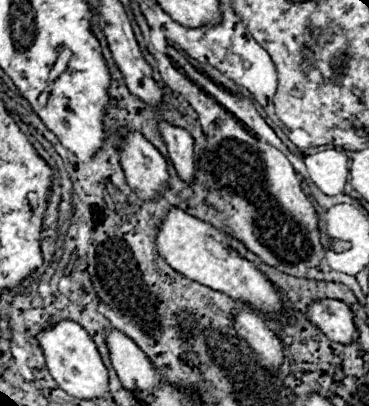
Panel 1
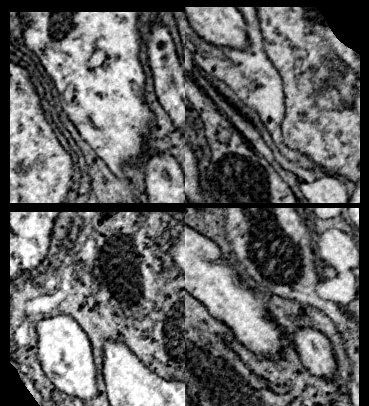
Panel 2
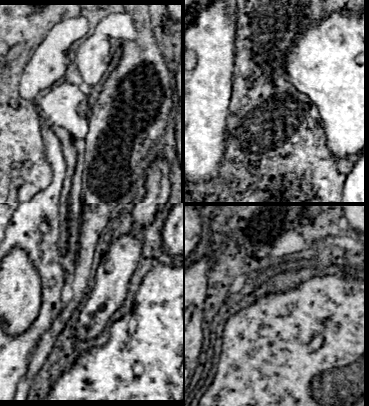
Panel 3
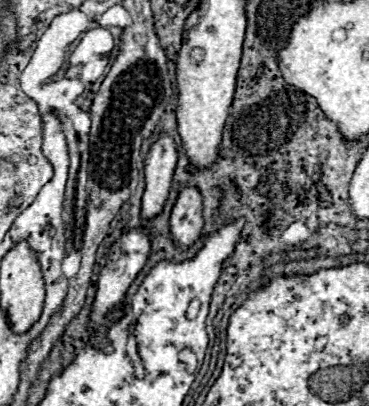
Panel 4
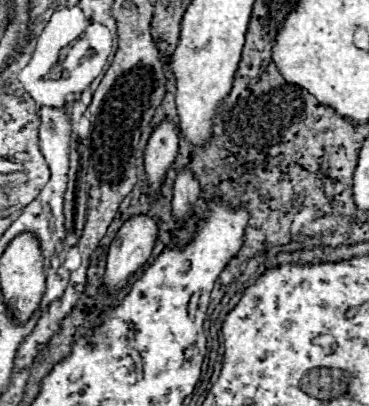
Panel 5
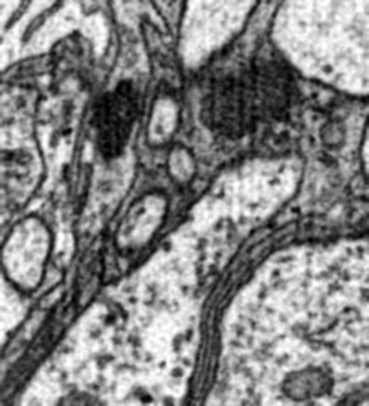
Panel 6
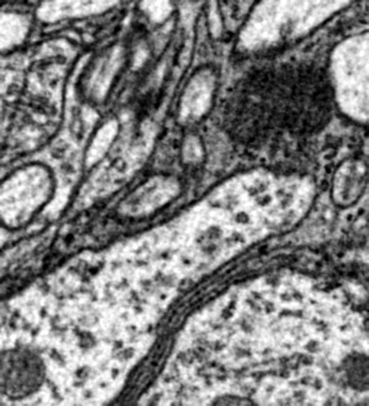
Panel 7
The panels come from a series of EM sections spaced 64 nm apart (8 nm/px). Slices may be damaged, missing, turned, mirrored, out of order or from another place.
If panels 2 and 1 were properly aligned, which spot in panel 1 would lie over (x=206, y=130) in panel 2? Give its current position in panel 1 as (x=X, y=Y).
(x=203, y=120)

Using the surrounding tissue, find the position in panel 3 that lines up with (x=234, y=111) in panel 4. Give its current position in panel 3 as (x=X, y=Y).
(x=228, y=109)

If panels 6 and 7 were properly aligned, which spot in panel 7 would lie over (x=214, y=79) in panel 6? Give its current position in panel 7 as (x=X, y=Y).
(x=251, y=94)

